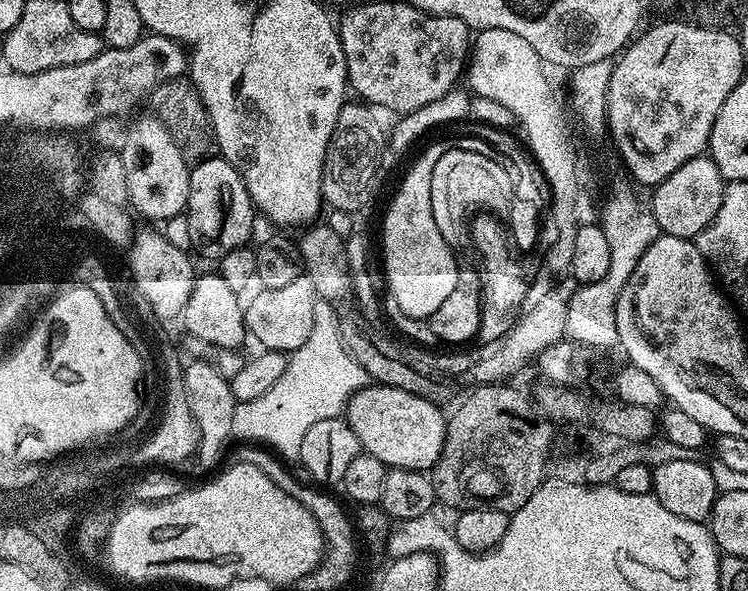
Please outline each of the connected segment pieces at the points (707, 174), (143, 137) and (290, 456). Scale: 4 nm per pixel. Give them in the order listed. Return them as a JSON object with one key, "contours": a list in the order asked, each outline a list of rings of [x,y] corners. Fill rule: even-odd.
{"contours":[[[[711,155],[695,156],[690,158],[670,178],[666,178],[661,184],[655,185],[650,200],[650,211],[656,220],[656,225],[665,236],[674,238],[686,238],[692,240],[710,222],[714,222],[714,214],[718,214],[718,206],[722,206],[722,194],[726,181],[713,162]]],[[[155,114],[140,116],[124,136],[124,149],[119,156],[125,164],[127,203],[132,204],[148,220],[163,222],[181,215],[188,207],[190,164],[176,145],[171,130]]],[[[317,299],[314,310],[314,330],[310,330],[310,338],[298,346],[296,352],[288,356],[286,374],[262,394],[262,398],[254,398],[245,404],[237,403],[234,410],[234,426],[232,427],[233,437],[240,442],[251,442],[257,446],[267,446],[275,455],[288,462],[299,461],[302,441],[306,439],[306,433],[310,426],[318,422],[326,422],[326,418],[335,416],[343,417],[349,404],[349,400],[360,389],[369,383],[366,370],[348,351],[348,345],[344,343],[341,325],[336,325],[336,312],[331,303],[326,300]]]]}

